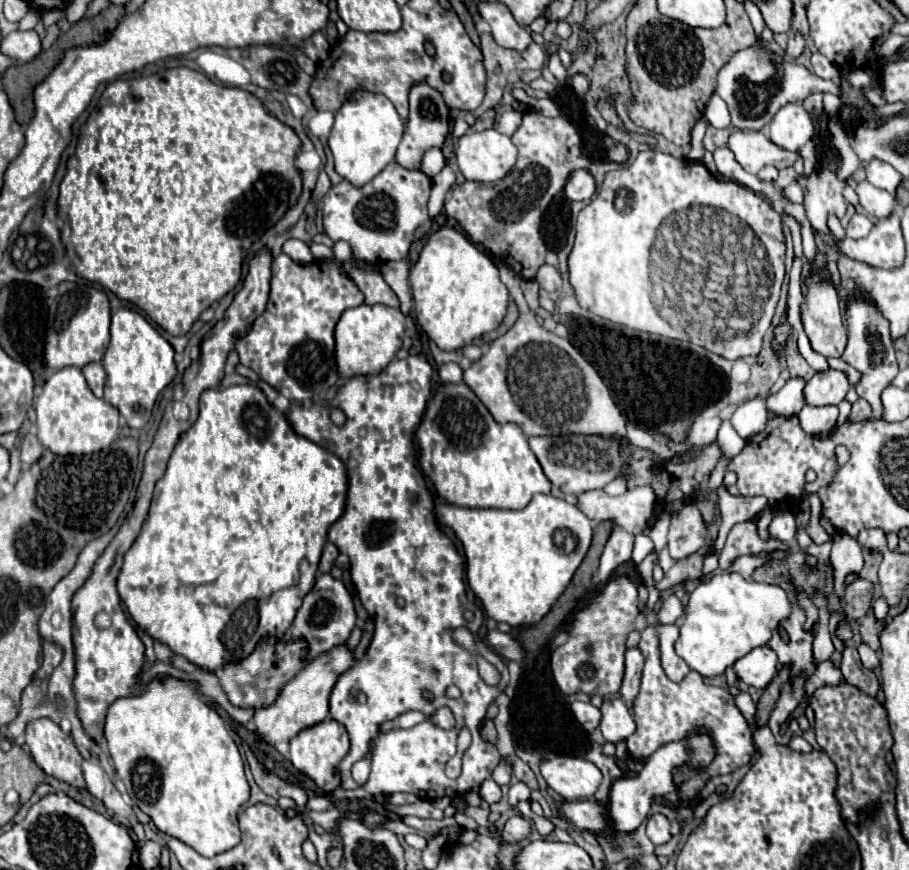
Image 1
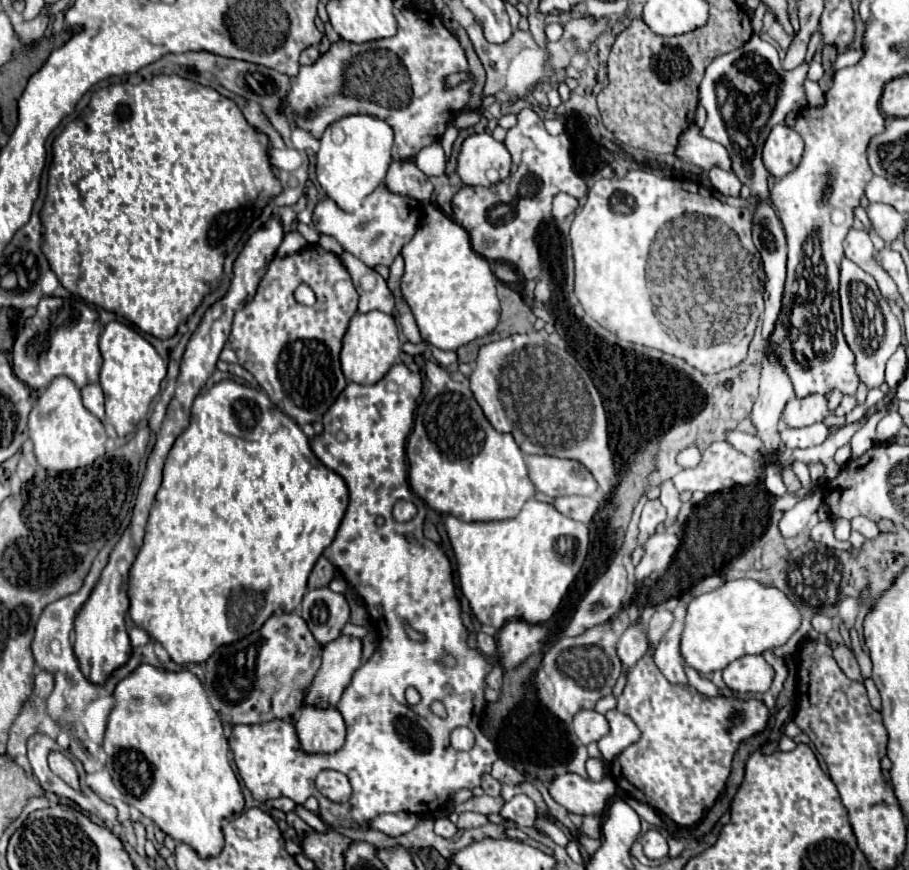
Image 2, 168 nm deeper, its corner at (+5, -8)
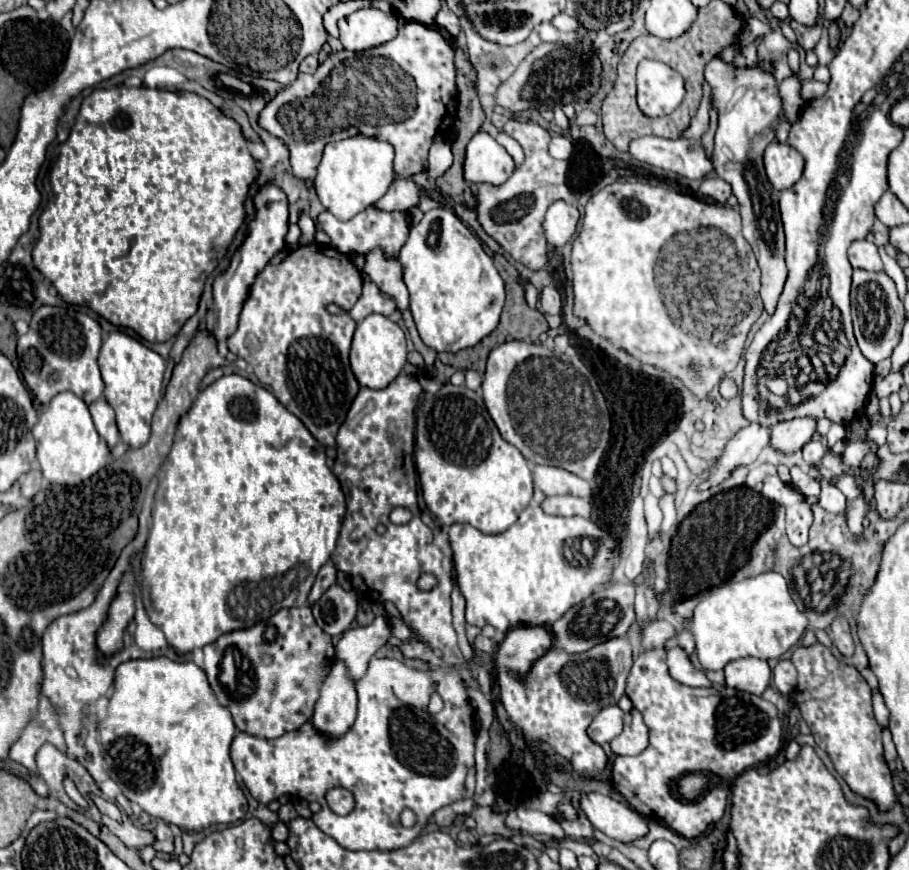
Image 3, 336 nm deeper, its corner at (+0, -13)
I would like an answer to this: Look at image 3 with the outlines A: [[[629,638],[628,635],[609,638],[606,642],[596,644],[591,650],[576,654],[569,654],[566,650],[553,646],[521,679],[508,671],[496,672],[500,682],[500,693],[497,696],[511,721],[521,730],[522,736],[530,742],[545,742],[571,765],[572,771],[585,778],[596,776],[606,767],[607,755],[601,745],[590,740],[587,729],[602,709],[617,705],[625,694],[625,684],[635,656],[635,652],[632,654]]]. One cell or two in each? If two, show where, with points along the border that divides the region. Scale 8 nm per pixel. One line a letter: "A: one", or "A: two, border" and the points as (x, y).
A: one

